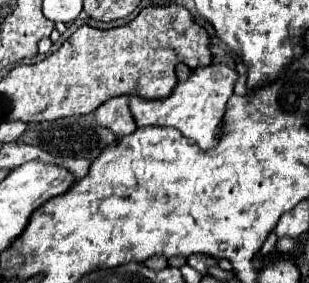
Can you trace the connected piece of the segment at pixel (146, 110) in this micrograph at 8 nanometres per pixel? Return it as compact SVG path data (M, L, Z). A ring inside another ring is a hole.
M208 65L202 69L192 71L188 81L182 81L176 85L170 97L166 99L142 99L132 95L130 97L130 109L136 119L138 127L174 127L184 137L194 139L204 151L216 147L218 143L218 131L224 119L226 101L234 93L234 83L238 81L238 73L226 65Z

